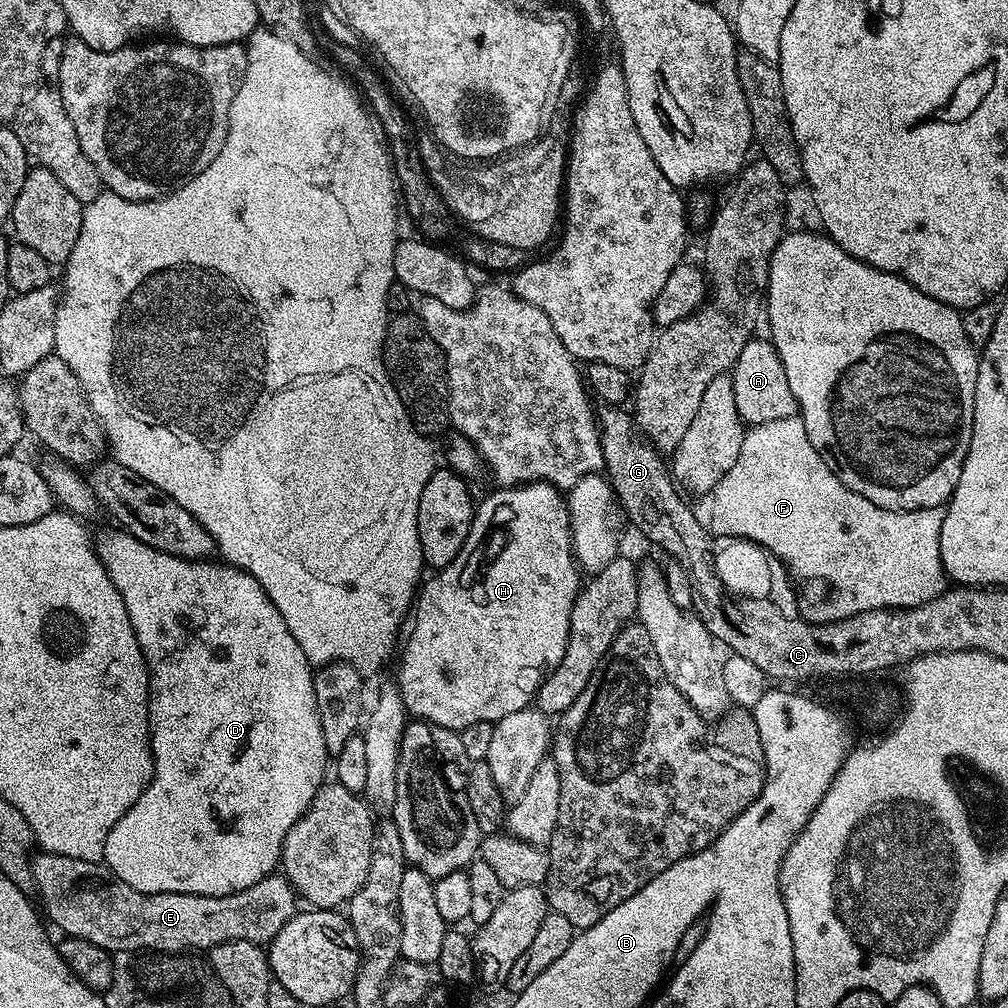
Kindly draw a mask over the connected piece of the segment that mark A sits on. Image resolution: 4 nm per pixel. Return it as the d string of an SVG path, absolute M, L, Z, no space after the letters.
M771 339L748 340L746 346L742 346L742 354L738 354L736 363L732 365L730 375L734 386L734 402L745 425L755 426L797 415L796 399L790 388L790 382L786 380L782 358L776 352Z

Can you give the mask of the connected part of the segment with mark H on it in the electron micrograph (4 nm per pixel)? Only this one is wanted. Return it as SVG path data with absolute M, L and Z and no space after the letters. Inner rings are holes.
M521 484L514 488L500 488L495 490L484 501L477 503L474 508L470 534L454 562L450 566L439 569L433 580L425 579L414 601L414 616L416 621L412 624L412 633L404 644L404 653L400 656L400 680L398 687L400 697L404 703L405 713L409 717L426 720L430 724L442 726L445 730L459 730L469 728L475 724L492 724L506 718L506 714L514 714L518 710L529 707L535 701L536 692L542 686L549 673L562 662L566 652L567 635L570 632L570 616L572 604L582 589L581 569L576 563L576 555L572 553L572 513L570 505L562 495L561 489L553 484ZM501 532L504 541L500 544L496 556L491 554L492 535Z

